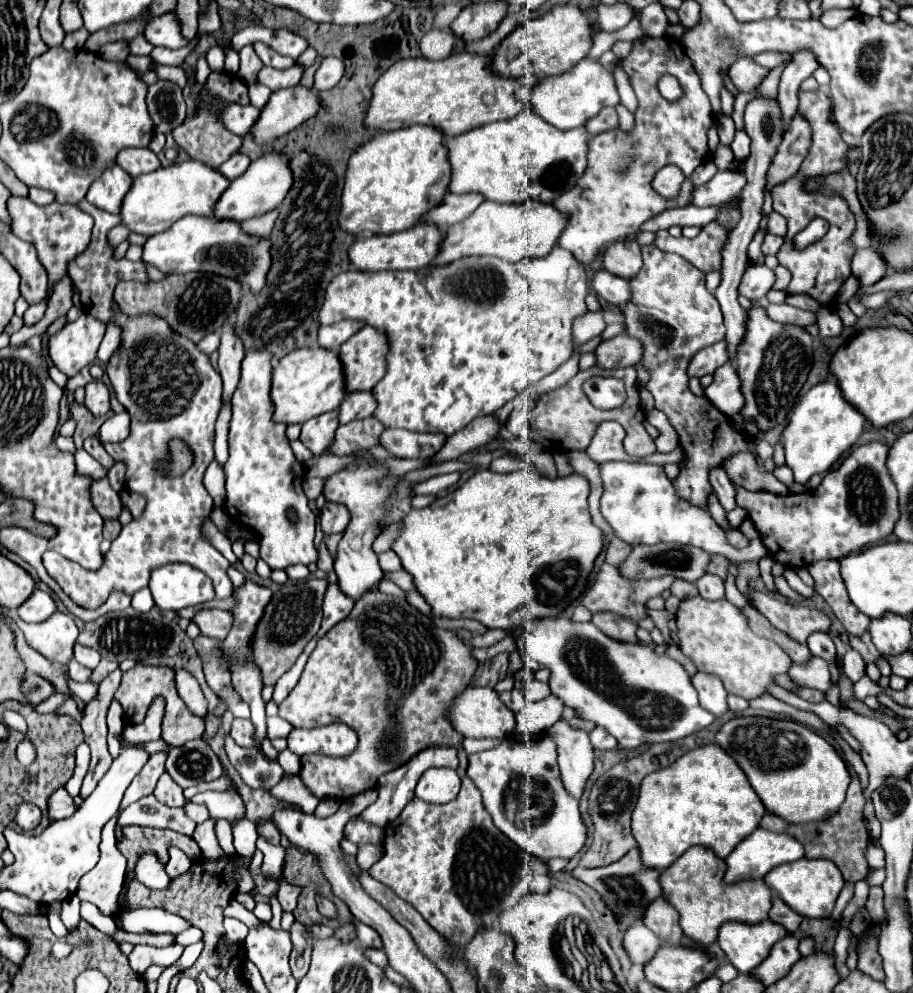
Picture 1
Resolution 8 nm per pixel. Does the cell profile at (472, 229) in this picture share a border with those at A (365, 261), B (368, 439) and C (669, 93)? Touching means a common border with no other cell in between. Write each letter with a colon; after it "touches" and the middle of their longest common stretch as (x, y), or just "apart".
A: touches (438, 249)
B: apart
C: apart

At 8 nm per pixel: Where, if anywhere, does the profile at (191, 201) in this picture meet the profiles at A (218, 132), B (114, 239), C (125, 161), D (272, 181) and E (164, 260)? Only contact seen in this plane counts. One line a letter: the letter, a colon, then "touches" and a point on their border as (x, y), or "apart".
A: touches (202, 162)
B: touches (125, 226)
C: touches (146, 173)
D: touches (219, 197)
E: touches (177, 220)

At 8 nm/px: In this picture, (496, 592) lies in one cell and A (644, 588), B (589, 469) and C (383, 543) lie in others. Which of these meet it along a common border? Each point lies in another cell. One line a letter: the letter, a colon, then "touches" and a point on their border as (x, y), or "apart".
A: touches (585, 590)
B: touches (588, 503)
C: touches (397, 535)

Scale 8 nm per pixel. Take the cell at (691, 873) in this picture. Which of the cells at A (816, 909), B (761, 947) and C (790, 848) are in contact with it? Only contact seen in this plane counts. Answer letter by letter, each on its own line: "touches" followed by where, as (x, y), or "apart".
A: touches (768, 886)
B: touches (741, 923)
C: touches (735, 882)

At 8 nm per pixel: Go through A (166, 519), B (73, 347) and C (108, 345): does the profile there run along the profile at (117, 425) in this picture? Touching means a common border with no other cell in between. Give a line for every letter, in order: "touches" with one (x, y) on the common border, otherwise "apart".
A: touches (128, 435)
B: apart
C: apart

